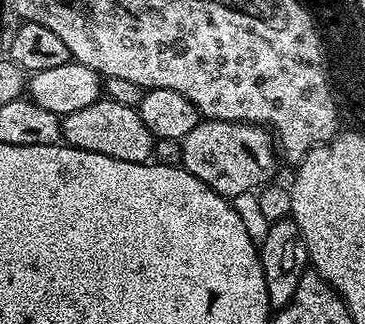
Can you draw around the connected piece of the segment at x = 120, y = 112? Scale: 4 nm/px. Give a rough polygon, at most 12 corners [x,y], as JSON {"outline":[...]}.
{"outline":[[104,97],[61,119],[68,146],[148,163],[155,140],[137,108]]}

